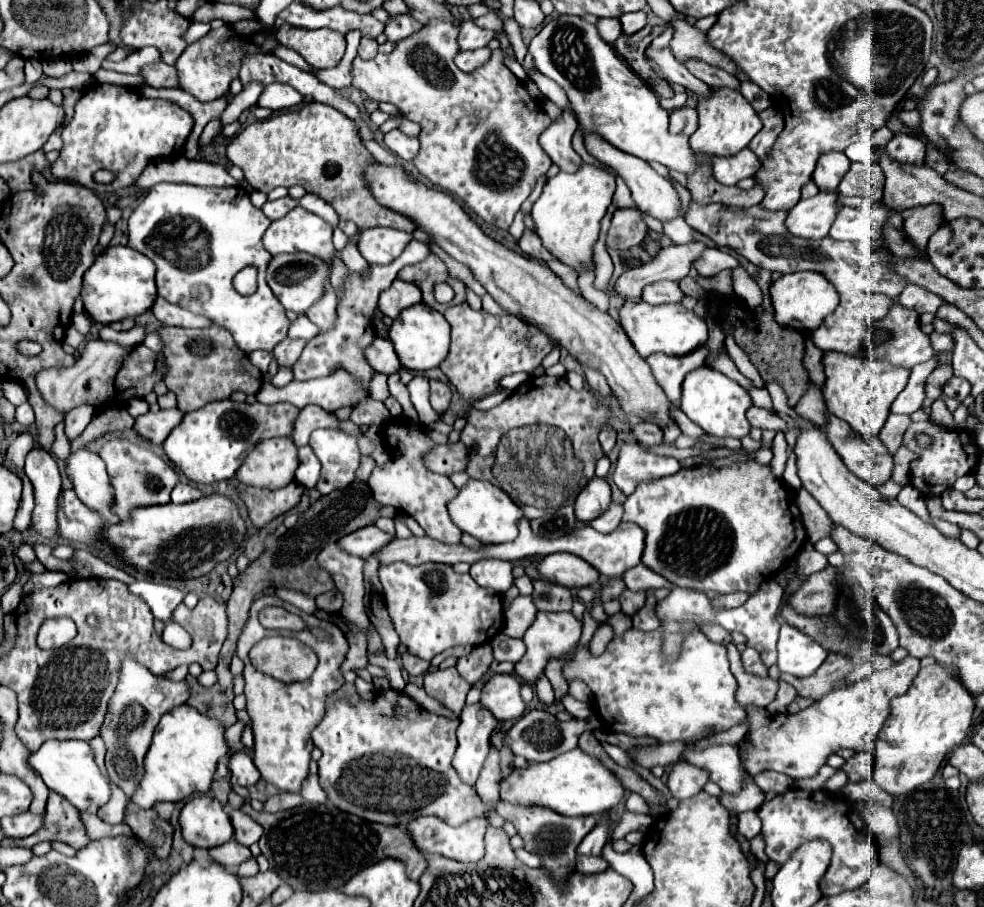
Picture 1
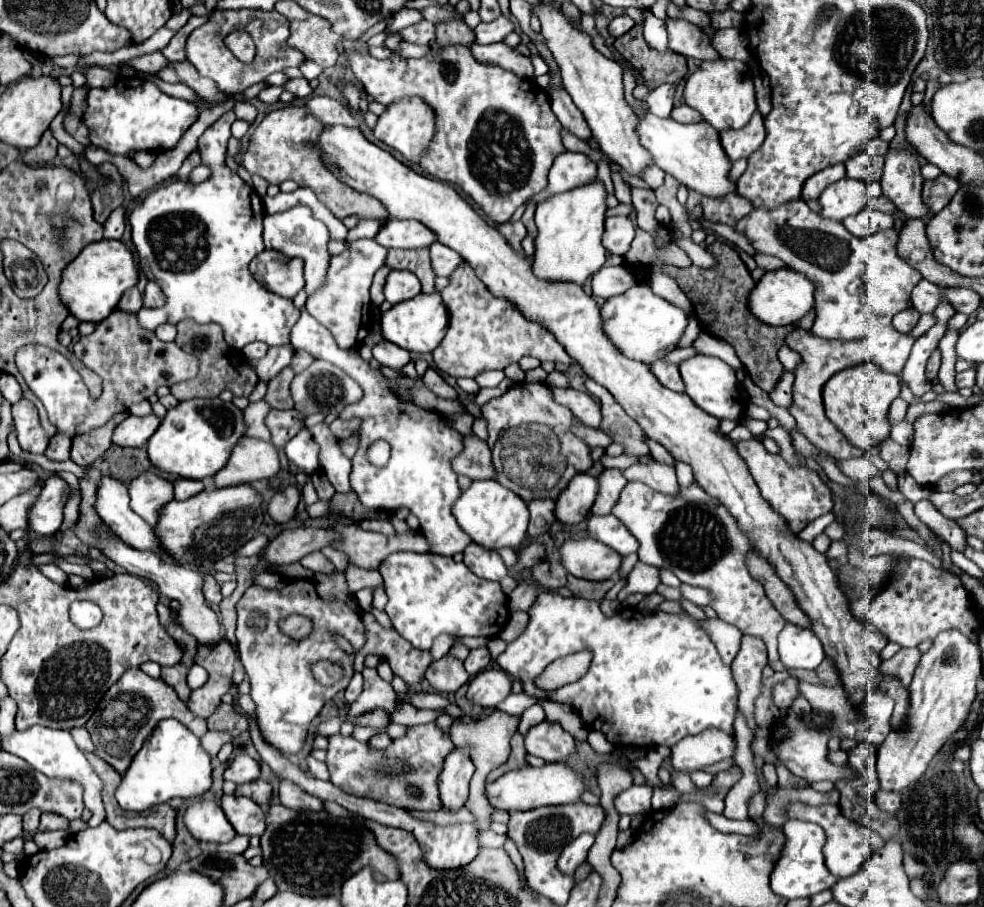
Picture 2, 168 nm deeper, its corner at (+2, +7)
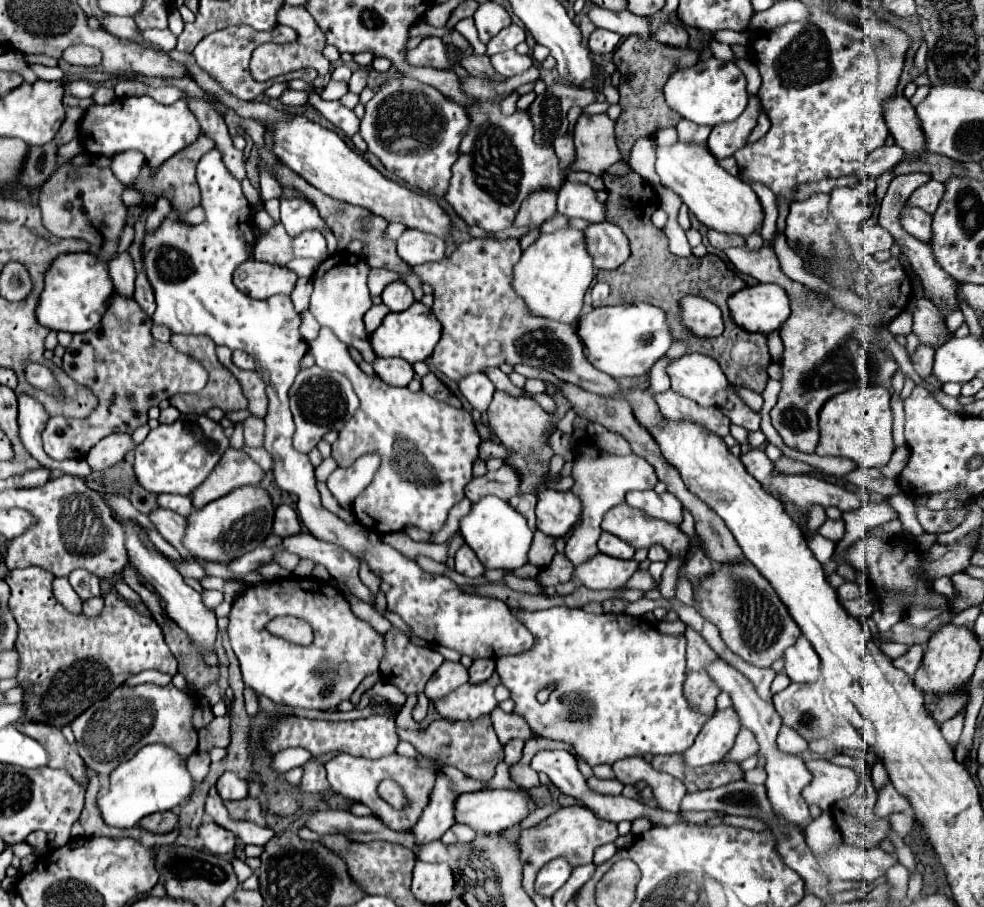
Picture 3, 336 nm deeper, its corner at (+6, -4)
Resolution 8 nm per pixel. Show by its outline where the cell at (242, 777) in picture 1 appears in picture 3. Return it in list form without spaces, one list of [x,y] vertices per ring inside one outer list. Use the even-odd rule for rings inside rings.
[[[224,772],[218,778],[216,790],[222,800],[242,800],[248,796],[248,782],[240,778],[236,772]]]

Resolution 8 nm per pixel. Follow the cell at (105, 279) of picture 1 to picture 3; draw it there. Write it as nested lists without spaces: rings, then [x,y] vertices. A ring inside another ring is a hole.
[[[62,254],[58,256],[46,272],[46,286],[38,304],[38,322],[50,330],[64,332],[88,332],[106,314],[110,296],[114,294],[114,284],[108,274],[108,262],[90,254]]]

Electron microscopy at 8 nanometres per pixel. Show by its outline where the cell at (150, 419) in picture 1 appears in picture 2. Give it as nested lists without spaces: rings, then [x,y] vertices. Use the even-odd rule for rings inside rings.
[[[128,415],[112,435],[112,443],[118,447],[144,447],[144,443],[154,435],[154,431],[160,425],[160,417],[148,415],[148,417],[136,417]]]

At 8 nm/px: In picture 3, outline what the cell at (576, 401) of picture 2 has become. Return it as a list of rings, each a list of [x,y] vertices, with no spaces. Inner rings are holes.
[[[500,368],[488,370],[488,372],[484,372],[484,374],[492,380],[492,384],[496,386],[496,390],[506,392],[506,394],[510,394],[510,396],[528,396],[528,392],[522,390],[522,388],[516,388],[516,386],[510,382],[510,378],[508,378]]]

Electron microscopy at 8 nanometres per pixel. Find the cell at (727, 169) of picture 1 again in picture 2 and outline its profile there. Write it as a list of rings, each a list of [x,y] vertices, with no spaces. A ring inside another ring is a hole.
[[[754,111],[750,121],[742,129],[726,129],[720,133],[720,143],[730,157],[736,161],[740,157],[750,157],[754,149],[758,149],[764,141],[764,117],[760,111]]]

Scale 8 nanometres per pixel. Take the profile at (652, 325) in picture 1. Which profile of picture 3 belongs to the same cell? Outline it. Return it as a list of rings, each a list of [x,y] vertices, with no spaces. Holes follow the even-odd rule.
[[[618,304],[618,306],[598,306],[590,314],[582,316],[576,324],[576,334],[584,344],[586,358],[602,372],[612,378],[622,376],[644,376],[650,372],[652,364],[662,358],[672,346],[672,332],[666,322],[662,308],[652,304]]]

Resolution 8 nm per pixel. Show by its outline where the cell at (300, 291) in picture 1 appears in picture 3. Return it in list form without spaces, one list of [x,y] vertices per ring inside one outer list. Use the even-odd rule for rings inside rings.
[[[254,258],[240,264],[234,272],[234,284],[256,300],[266,300],[276,294],[290,296],[296,286],[296,280],[298,274],[294,270],[258,262]]]

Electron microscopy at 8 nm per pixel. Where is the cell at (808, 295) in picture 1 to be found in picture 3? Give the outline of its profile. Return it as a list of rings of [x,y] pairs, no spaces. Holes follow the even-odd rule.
[[[756,284],[742,288],[728,300],[732,318],[748,332],[770,334],[790,318],[792,300],[778,284]]]

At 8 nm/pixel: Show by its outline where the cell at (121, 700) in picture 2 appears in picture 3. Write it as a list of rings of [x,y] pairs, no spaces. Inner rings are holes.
[[[174,684],[116,688],[106,700],[90,706],[72,722],[78,754],[96,774],[110,774],[120,762],[130,760],[148,742],[168,744],[176,748],[180,756],[188,758],[198,748],[198,734],[192,726],[192,710],[196,704],[198,700],[194,696],[178,690]]]

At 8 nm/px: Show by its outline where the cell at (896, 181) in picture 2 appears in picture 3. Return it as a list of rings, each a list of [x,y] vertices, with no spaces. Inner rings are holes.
[[[904,204],[902,206],[902,216],[900,216],[900,224],[902,228],[912,234],[918,240],[928,242],[932,238],[932,216],[928,212],[922,212],[920,208],[914,208],[912,204]]]

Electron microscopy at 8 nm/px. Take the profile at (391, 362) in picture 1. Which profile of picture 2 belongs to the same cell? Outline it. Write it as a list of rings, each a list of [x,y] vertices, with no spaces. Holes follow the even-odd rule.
[[[382,339],[378,345],[372,347],[372,355],[380,365],[386,365],[394,371],[400,371],[404,365],[410,363],[410,353],[386,339]]]

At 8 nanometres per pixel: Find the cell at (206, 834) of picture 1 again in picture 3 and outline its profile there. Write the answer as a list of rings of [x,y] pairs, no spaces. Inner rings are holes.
[[[214,822],[200,824],[198,838],[204,842],[206,850],[210,850],[214,854],[230,854],[236,846],[236,836]]]

